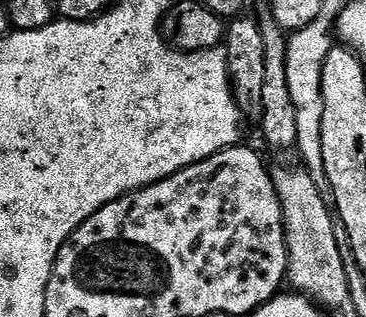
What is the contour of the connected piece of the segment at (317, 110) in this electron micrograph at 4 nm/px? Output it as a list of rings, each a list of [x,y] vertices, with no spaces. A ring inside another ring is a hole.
[[[319,16],[317,20],[306,26],[305,30],[294,31],[287,39],[286,70],[289,93],[297,112],[297,152],[303,159],[304,169],[310,172],[313,182],[321,192],[321,198],[332,210],[336,206],[336,197],[329,184],[328,174],[325,172],[324,152],[321,147],[321,122],[324,120],[324,94],[321,90],[321,78],[324,72],[324,62],[335,45],[333,29],[336,22]],[[309,36],[309,44],[305,40]]]

